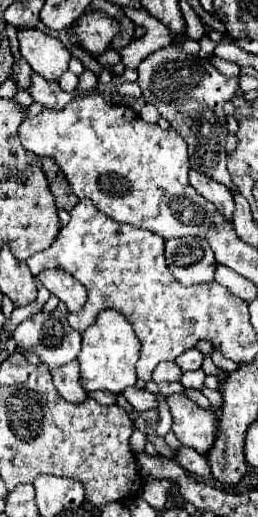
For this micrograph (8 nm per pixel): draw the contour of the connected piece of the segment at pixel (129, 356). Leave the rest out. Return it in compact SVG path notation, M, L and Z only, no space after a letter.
M115 310L99 312L93 326L89 326L81 334L81 338L81 352L77 360L81 362L81 386L87 392L109 390L117 394L123 388L135 384L135 362L139 360L141 342L139 338L135 338L131 324L121 314L117 314Z

